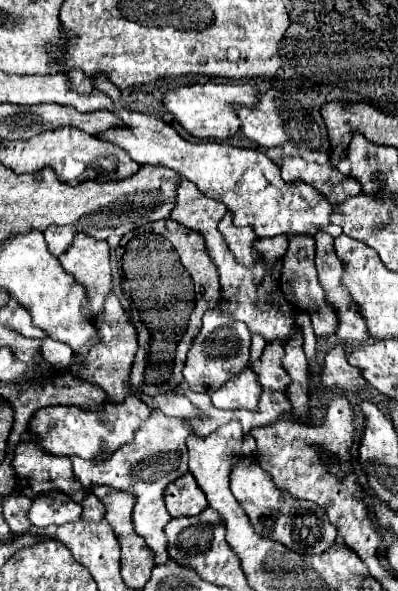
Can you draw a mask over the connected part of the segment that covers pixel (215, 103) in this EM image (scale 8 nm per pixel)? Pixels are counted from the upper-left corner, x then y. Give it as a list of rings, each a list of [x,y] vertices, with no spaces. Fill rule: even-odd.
[[[194,84],[194,86],[180,86],[170,90],[162,98],[162,106],[182,124],[186,132],[202,140],[226,140],[240,130],[240,120],[236,112],[230,108],[232,102],[242,102],[246,106],[256,104],[256,88],[252,84]]]

